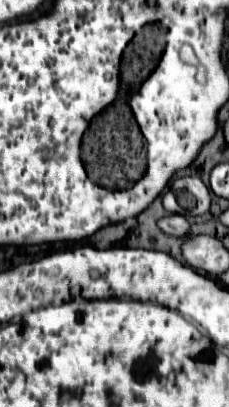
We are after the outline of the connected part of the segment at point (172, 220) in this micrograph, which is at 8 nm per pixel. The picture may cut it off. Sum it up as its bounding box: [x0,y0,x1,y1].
[158,214,190,238]

